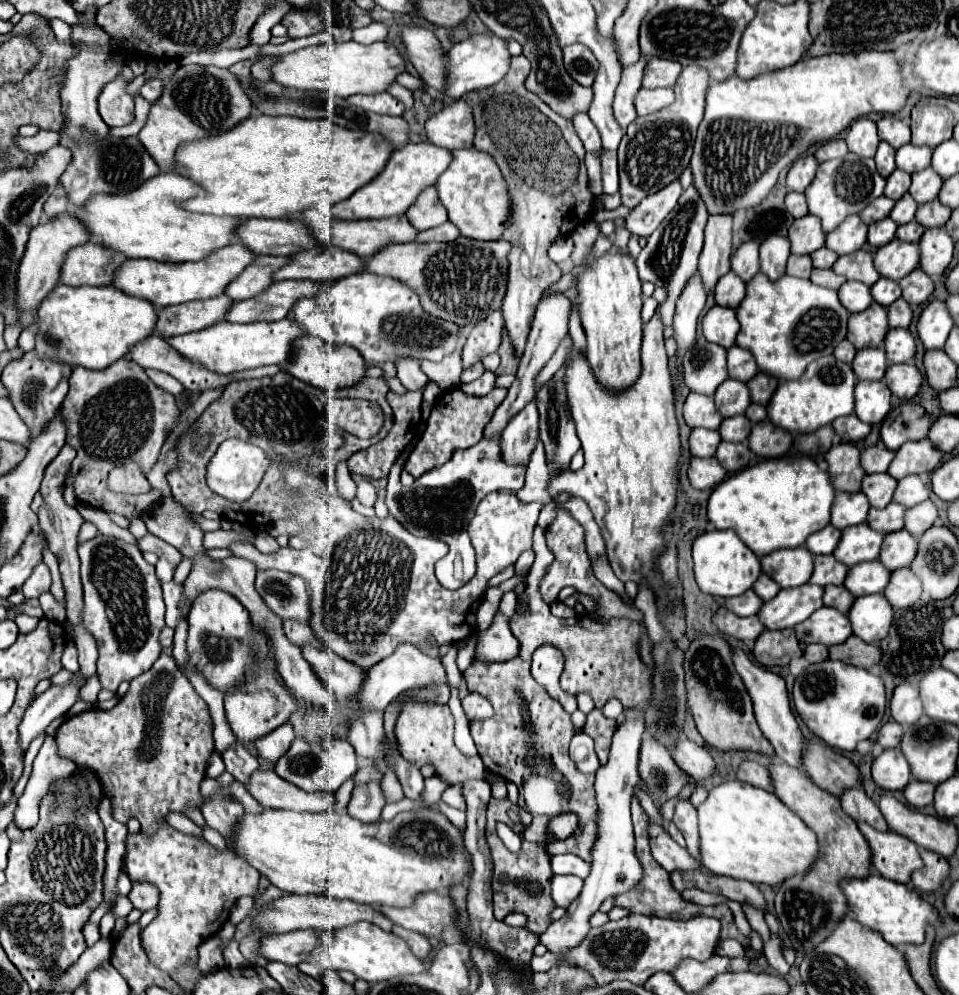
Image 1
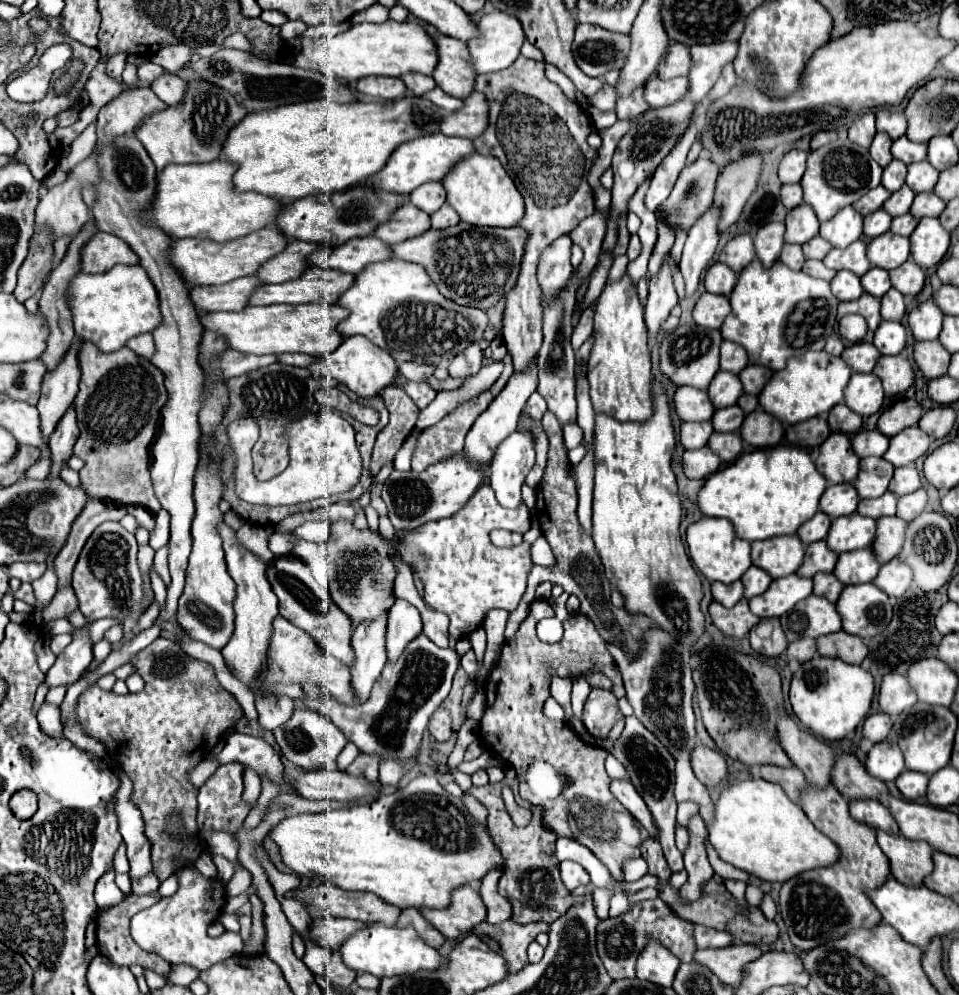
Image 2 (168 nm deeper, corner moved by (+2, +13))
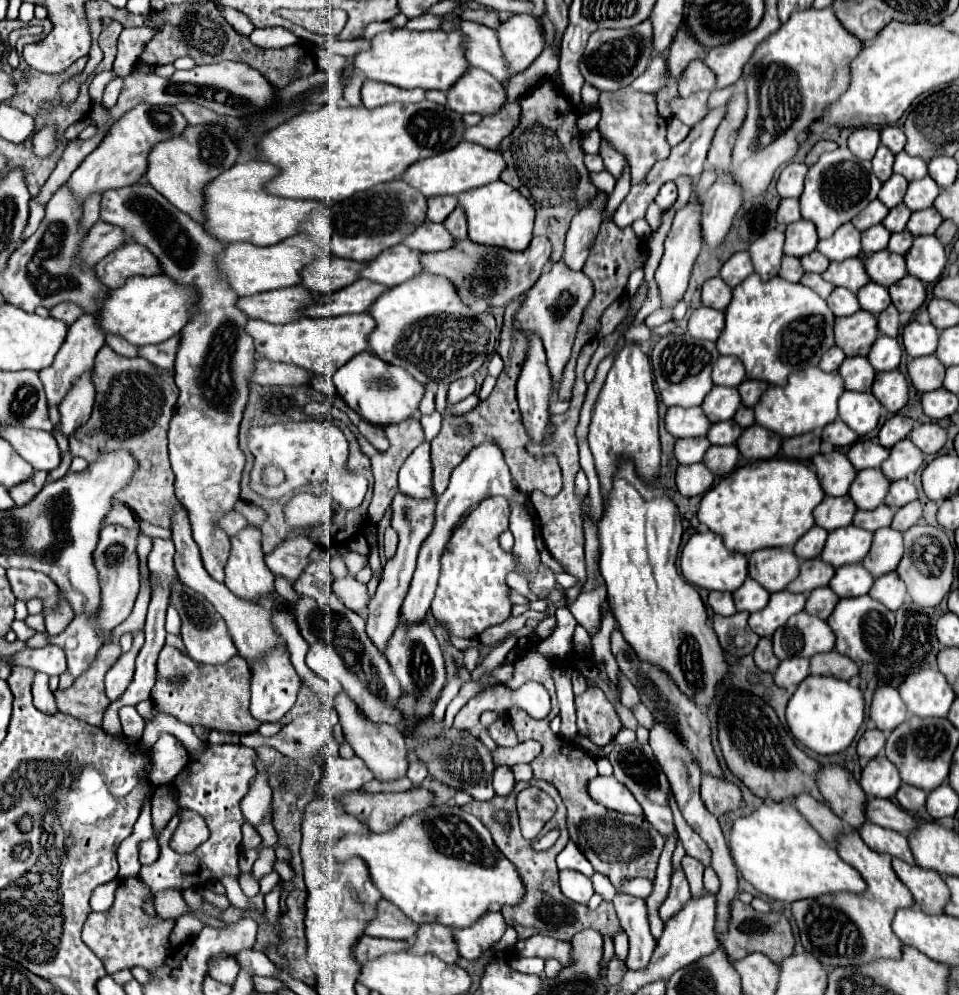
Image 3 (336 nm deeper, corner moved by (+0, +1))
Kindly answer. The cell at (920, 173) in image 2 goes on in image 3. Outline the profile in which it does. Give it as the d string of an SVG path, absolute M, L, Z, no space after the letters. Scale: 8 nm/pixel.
M926 176L922 180L916 180L916 182L908 184L908 192L904 196L904 204L912 212L918 212L918 210L930 208L938 194L940 194L940 186L930 176Z

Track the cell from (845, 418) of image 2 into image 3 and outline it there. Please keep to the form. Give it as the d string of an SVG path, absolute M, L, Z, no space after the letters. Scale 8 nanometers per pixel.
M840 418L834 420L832 424L828 424L824 430L822 430L822 440L842 448L842 446L850 446L858 440L858 434L852 432Z

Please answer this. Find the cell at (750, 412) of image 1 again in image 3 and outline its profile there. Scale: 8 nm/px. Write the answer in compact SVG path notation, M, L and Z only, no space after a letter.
M740 406L734 414L734 422L740 424L740 428L748 428L754 424L754 412L748 406Z

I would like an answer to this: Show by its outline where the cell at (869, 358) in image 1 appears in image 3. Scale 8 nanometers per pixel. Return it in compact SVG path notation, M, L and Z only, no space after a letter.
M852 356L846 358L840 368L838 374L844 380L846 390L854 390L854 392L870 392L872 380L874 380L874 368L870 366L870 362L862 356Z

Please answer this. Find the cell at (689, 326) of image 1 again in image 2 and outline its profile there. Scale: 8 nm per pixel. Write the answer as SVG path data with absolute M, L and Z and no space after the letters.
M712 206L688 232L680 260L680 270L686 282L686 298L690 298L698 290L700 276L710 266L710 260L716 252L718 246L716 224L718 224L718 210Z

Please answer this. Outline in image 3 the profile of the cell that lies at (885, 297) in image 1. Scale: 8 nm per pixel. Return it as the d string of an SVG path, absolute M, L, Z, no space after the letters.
M868 282L864 288L860 288L856 292L856 298L860 302L860 308L866 312L872 312L874 316L878 316L890 304L888 290L876 282Z

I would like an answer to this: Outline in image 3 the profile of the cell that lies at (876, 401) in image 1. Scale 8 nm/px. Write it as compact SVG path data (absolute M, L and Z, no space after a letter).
M844 392L838 402L838 416L858 436L866 436L878 426L880 402L870 392Z

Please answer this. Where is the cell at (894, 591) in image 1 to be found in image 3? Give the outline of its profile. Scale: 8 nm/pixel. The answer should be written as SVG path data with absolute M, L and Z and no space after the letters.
M890 572L890 574L876 578L868 594L874 600L878 600L880 604L884 604L886 608L890 608L892 612L896 612L904 604L906 588L904 588L904 582L900 580L900 576L896 572Z

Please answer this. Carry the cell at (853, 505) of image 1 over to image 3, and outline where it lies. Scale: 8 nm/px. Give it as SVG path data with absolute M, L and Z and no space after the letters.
M826 496L814 510L814 520L818 526L830 532L852 524L854 514L856 514L856 504L852 504L850 496L840 496L840 498Z

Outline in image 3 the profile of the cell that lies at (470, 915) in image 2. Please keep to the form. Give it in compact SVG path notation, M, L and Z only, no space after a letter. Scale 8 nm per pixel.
M488 912L488 916L482 916L482 920L478 920L472 928L454 932L460 956L466 960L476 960L504 936L506 922L500 912Z

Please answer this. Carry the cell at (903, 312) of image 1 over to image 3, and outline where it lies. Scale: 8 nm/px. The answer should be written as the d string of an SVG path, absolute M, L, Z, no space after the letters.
M888 306L884 312L880 312L880 316L878 316L878 330L882 332L882 334L886 334L886 336L892 336L892 338L896 338L898 336L898 328L900 328L900 324L898 324L898 310L896 310L896 306Z

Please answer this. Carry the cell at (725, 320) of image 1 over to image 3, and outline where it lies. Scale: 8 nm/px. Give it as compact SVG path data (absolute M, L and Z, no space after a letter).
M700 306L688 320L688 334L698 340L718 340L724 330L724 312Z

